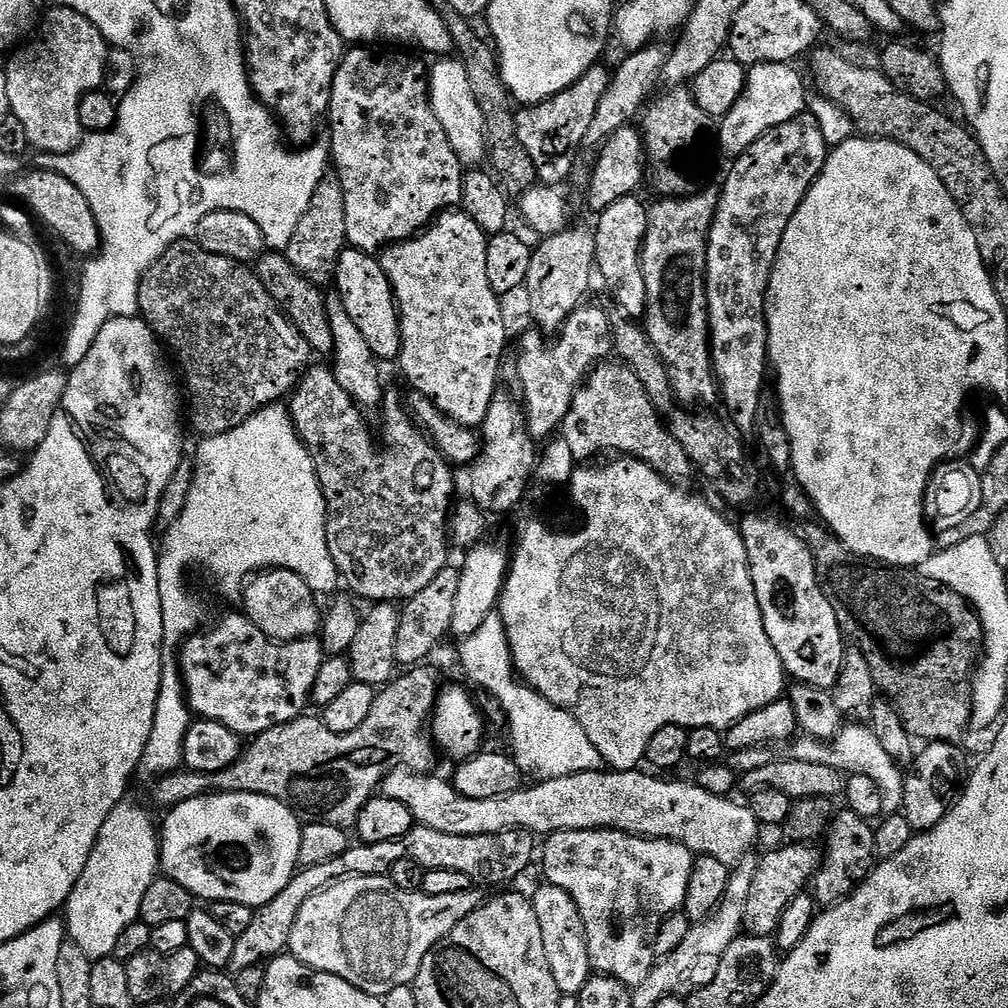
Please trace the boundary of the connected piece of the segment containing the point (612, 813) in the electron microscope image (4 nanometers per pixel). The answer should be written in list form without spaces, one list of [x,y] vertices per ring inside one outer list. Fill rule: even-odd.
[[[394,770],[385,777],[382,792],[383,795],[394,798],[412,809],[423,827],[442,830],[443,832],[450,832],[452,834],[462,834],[463,836],[489,836],[490,834],[498,834],[499,832],[508,832],[511,828],[523,828],[533,834],[541,834],[540,832],[544,832],[543,834],[569,832],[570,830],[586,828],[610,828],[617,832],[631,832],[634,836],[646,836],[653,840],[674,840],[677,844],[685,844],[694,854],[713,856],[725,862],[733,862],[732,860],[742,859],[755,846],[756,839],[759,838],[760,830],[762,830],[761,821],[752,812],[751,807],[747,803],[735,804],[734,799],[727,796],[714,796],[700,788],[696,782],[687,784],[684,780],[659,780],[656,776],[647,776],[644,770],[597,770],[595,772],[579,772],[578,774],[570,774],[569,776],[554,776],[545,779],[543,782],[545,784],[536,784],[533,788],[522,786],[517,792],[502,794],[502,798],[482,798],[479,800],[478,798],[466,798],[457,790],[455,783],[448,781],[447,784],[446,781],[439,780],[436,774],[421,774],[407,770]]]

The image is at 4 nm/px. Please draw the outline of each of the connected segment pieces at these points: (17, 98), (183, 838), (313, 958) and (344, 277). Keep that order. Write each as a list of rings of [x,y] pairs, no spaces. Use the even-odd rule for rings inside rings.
[[[52,6],[39,25],[38,35],[24,47],[6,65],[11,115],[26,126],[29,145],[37,148],[37,153],[72,153],[86,135],[80,114],[84,99],[101,91],[110,73],[110,45],[90,18],[72,8]]]
[[[217,792],[190,798],[165,816],[168,817],[164,824],[162,820],[163,871],[201,901],[245,904],[258,909],[282,894],[298,871],[302,820],[283,800],[253,792]]]
[[[349,876],[314,894],[314,898],[310,898],[306,906],[302,906],[298,922],[288,939],[291,955],[314,970],[329,972],[344,980],[363,982],[365,985],[411,985],[419,976],[424,960],[433,955],[440,941],[445,940],[450,930],[454,930],[454,926],[458,926],[462,918],[466,918],[482,903],[482,896],[476,890],[431,896],[423,890],[403,888],[395,882],[389,883],[389,888],[380,888],[376,892],[376,884],[378,880],[374,876]]]
[[[346,247],[336,263],[334,288],[340,291],[338,300],[348,312],[349,318],[369,340],[373,354],[384,362],[394,359],[395,356],[397,359],[402,352],[400,313],[396,303],[396,293],[392,291],[388,275],[384,273],[383,263],[371,252],[356,254],[356,248]]]

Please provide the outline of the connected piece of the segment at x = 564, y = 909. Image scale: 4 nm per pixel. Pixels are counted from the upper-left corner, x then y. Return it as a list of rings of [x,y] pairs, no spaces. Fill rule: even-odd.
[[[547,882],[541,885],[536,896],[531,897],[531,901],[542,922],[544,941],[554,970],[554,978],[558,982],[561,993],[568,995],[569,992],[572,998],[576,998],[594,974],[588,945],[588,931],[584,919],[580,917],[578,906],[569,892]]]

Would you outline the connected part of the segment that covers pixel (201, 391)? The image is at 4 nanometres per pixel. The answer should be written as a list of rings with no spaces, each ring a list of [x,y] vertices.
[[[189,238],[175,244],[153,264],[146,282],[140,286],[140,312],[169,349],[177,348],[176,356],[188,379],[186,400],[192,403],[190,428],[201,432],[199,435],[204,438],[226,434],[256,412],[283,401],[280,399],[284,395],[285,399],[300,383],[310,364],[308,355],[314,352],[271,291],[262,292],[258,283],[252,286],[252,294],[242,290],[242,282],[250,282],[252,272],[247,263],[214,254]]]

